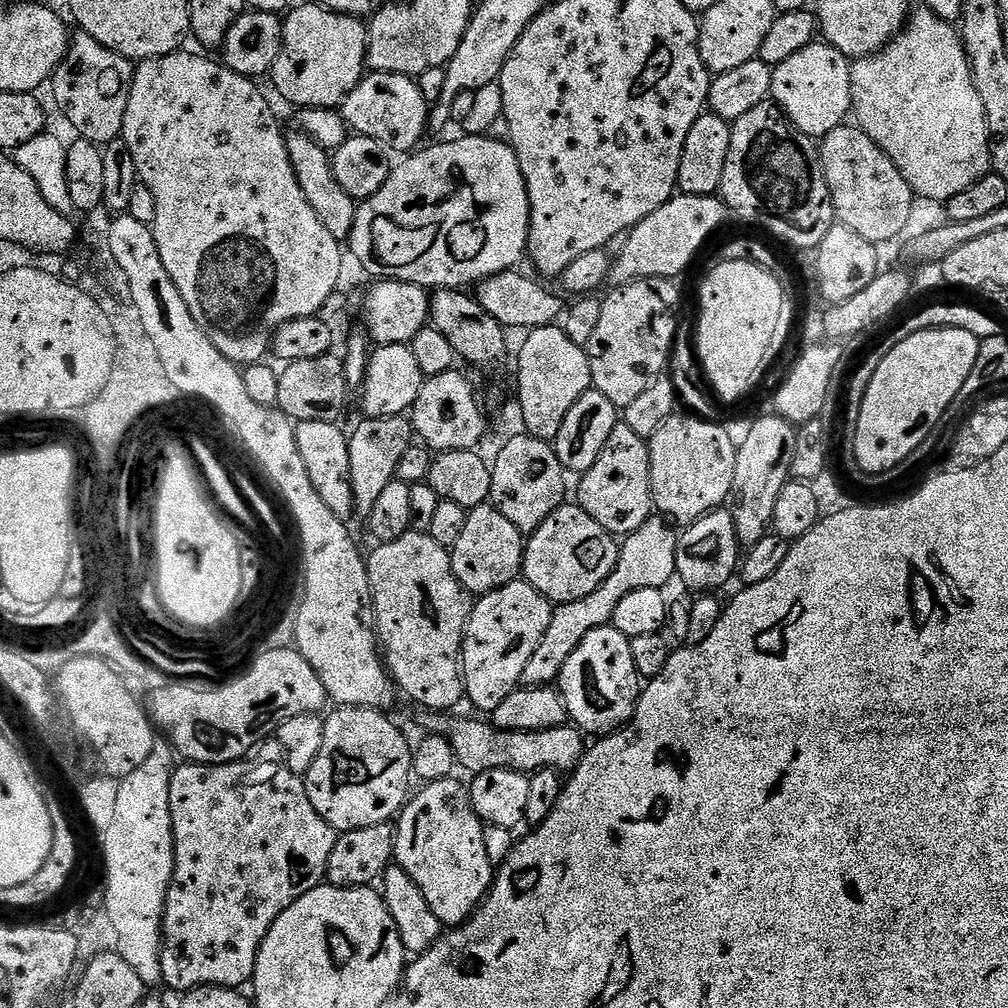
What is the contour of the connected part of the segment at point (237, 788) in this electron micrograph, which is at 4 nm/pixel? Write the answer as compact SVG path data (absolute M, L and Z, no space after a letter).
M247 759L235 760L232 764L194 764L184 762L172 773L170 782L170 818L173 826L174 870L172 885L169 886L165 900L163 921L163 947L160 949L161 978L165 985L172 987L179 994L187 994L193 988L235 988L243 989L251 981L256 969L258 950L274 922L302 894L310 894L310 890L321 887L328 875L330 850L334 850L334 842L338 835L314 810L314 802L310 802L310 794L305 777L294 774L283 762L276 764L272 760L260 760L257 764L248 764Z

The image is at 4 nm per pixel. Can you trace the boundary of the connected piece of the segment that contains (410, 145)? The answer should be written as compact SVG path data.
M369 71L350 90L338 111L355 135L374 138L396 154L411 153L421 143L424 131L427 133L430 128L430 106L422 98L419 83L411 76L393 72Z

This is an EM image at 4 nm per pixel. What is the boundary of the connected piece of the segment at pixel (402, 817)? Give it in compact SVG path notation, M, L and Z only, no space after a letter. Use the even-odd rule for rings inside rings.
M456 778L424 784L421 789L421 792L417 796L415 793L398 813L398 819L394 824L396 830L394 860L399 868L410 874L410 878L414 878L414 883L417 884L418 890L422 890L435 916L449 929L458 928L476 913L492 888L494 865L486 855L484 837L486 825L480 821L478 814L474 814L468 788L460 785Z

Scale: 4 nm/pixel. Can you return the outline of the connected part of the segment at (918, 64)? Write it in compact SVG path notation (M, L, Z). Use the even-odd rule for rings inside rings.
M923 6L917 8L917 12L915 9L909 15L904 30L899 32L881 52L876 52L872 56L864 56L852 64L852 112L854 113L854 120L856 116L855 123L858 127L890 157L894 166L898 166L898 170L902 170L902 178L906 178L906 182L912 187L913 197L920 199L921 196L924 200L946 202L950 198L954 198L954 194L962 194L962 190L974 186L974 182L989 175L992 167L992 145L988 142L986 110L982 106L982 98L974 86L972 67L964 49L964 41L960 39L959 31L942 18L935 16L929 8Z

